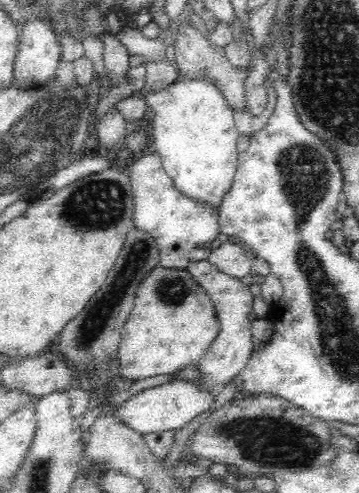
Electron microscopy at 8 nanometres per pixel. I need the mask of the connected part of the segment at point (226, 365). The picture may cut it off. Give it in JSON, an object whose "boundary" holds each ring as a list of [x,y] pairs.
{"boundary":[[[201,260],[190,263],[186,267],[195,283],[205,289],[207,296],[213,302],[213,306],[220,323],[219,333],[215,342],[208,348],[207,354],[198,362],[197,367],[201,373],[199,386],[205,390],[218,392],[229,383],[230,380],[239,377],[242,369],[252,357],[253,341],[251,325],[255,320],[252,311],[254,296],[250,293],[250,287],[243,284],[230,275],[225,275],[219,268],[209,262]]]}

